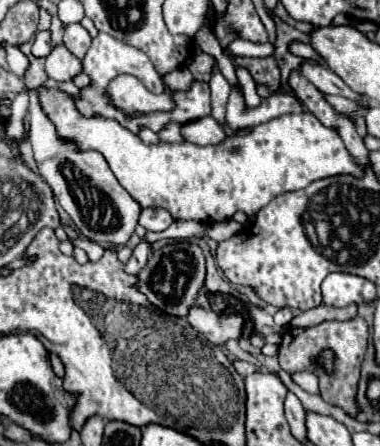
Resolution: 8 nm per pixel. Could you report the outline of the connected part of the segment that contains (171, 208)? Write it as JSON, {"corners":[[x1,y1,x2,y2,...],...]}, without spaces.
{"corners":[[39,87,43,111,49,119,57,125,57,133,65,139,73,139,79,143,81,149,97,149,107,159,111,171,119,179,119,183,131,193,133,199,139,201,141,207,165,207,173,219,195,219,195,221,225,221,231,219,237,211,247,213,249,217,263,209,271,199,287,191,305,189,311,181,331,177,331,175,363,175,363,167,359,167,353,157,347,153,339,133,333,127,323,125,315,115,309,111,303,113,287,113,269,123,257,125,245,137,227,137,221,145,207,145,199,147,189,141,183,143,159,143,159,145,145,145,137,135,123,129,119,123,103,119,103,117,81,117,75,111,73,101,63,91,53,91]]}

